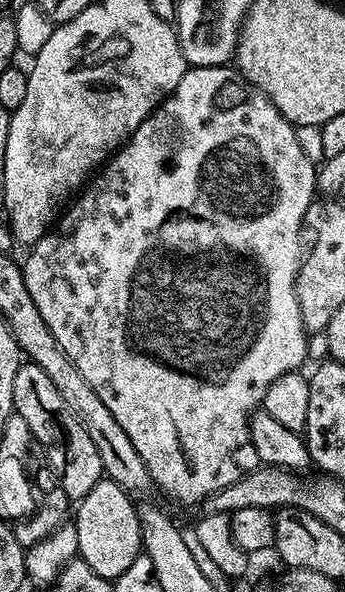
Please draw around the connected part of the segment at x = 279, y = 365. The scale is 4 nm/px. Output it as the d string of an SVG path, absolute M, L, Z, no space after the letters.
M188 67L171 95L90 177L89 183L58 217L54 227L36 244L30 245L28 252L31 253L21 264L25 287L29 289L37 310L41 310L45 326L49 326L53 338L57 338L57 346L65 350L69 362L81 370L85 382L93 386L101 402L105 402L113 418L117 418L121 430L129 434L129 442L133 442L137 454L141 454L141 462L145 462L154 487L183 504L202 505L217 490L233 486L233 482L260 467L257 450L253 450L253 438L249 436L251 414L262 405L269 386L277 382L281 374L304 367L309 333L303 327L295 283L305 255L303 236L307 211L317 196L317 164L305 158L305 150L301 150L301 142L297 142L295 129L296 125L284 118L271 99L257 86L248 84L243 73L234 67Z

